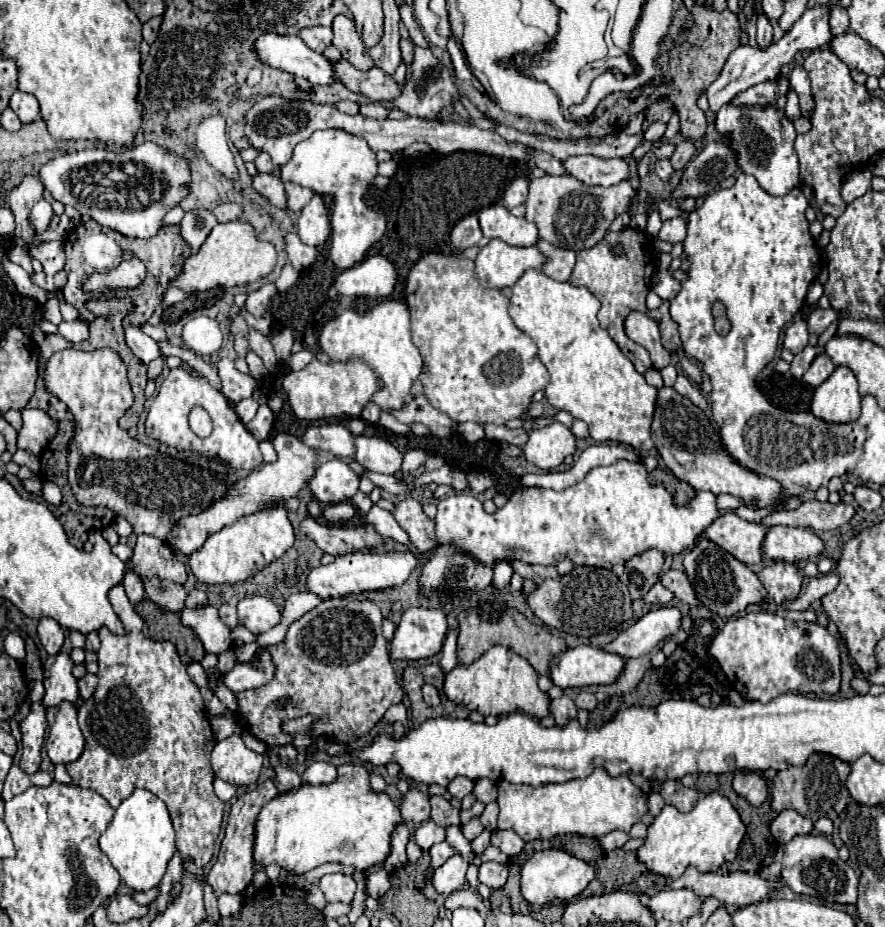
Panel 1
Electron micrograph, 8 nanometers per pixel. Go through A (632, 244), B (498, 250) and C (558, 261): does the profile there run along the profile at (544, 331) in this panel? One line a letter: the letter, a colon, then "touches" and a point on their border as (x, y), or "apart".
A: touches (606, 329)
B: touches (523, 273)
C: touches (553, 277)

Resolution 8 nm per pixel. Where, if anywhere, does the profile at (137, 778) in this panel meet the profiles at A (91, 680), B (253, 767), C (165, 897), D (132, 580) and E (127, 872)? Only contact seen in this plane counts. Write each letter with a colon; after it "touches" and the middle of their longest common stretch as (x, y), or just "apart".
A: touches (95, 688)
B: touches (209, 760)
C: touches (180, 856)
D: touches (126, 594)
E: touches (163, 803)

